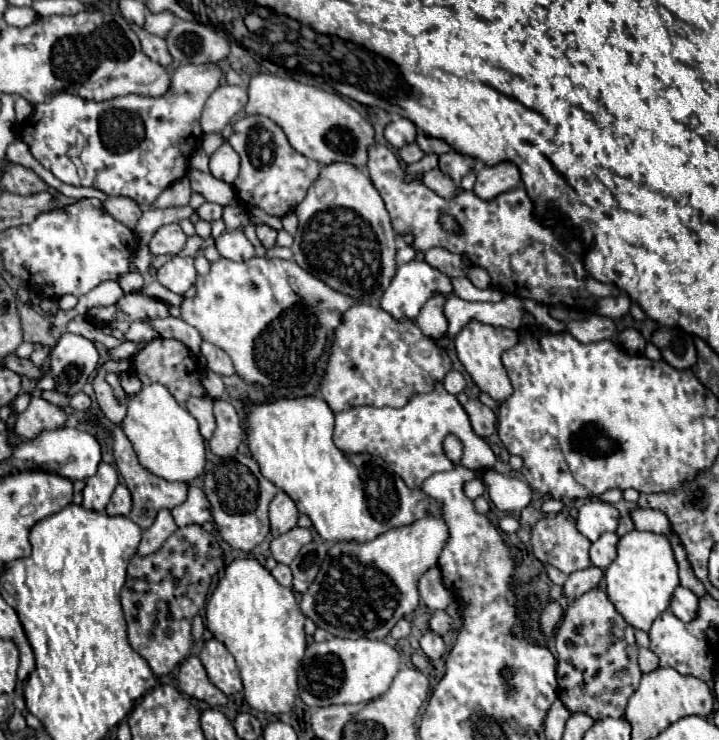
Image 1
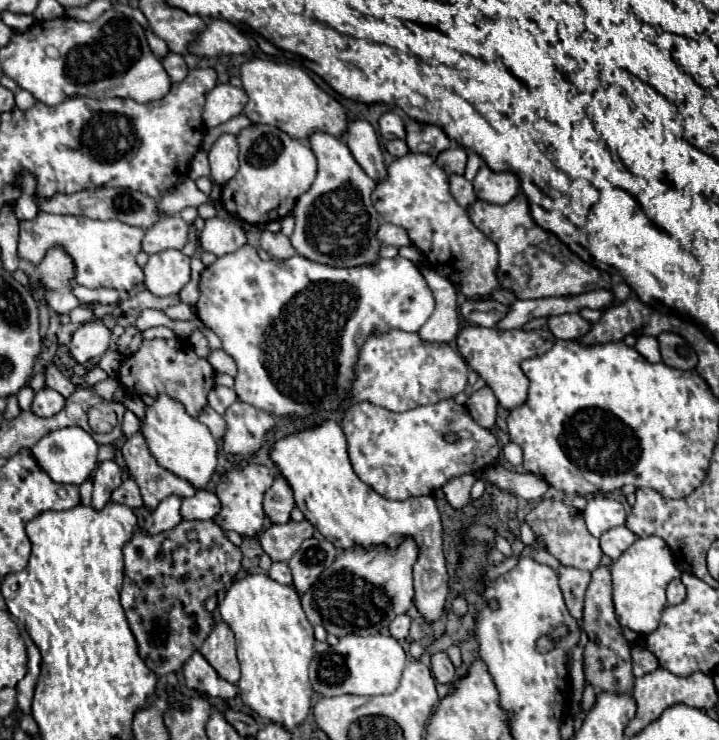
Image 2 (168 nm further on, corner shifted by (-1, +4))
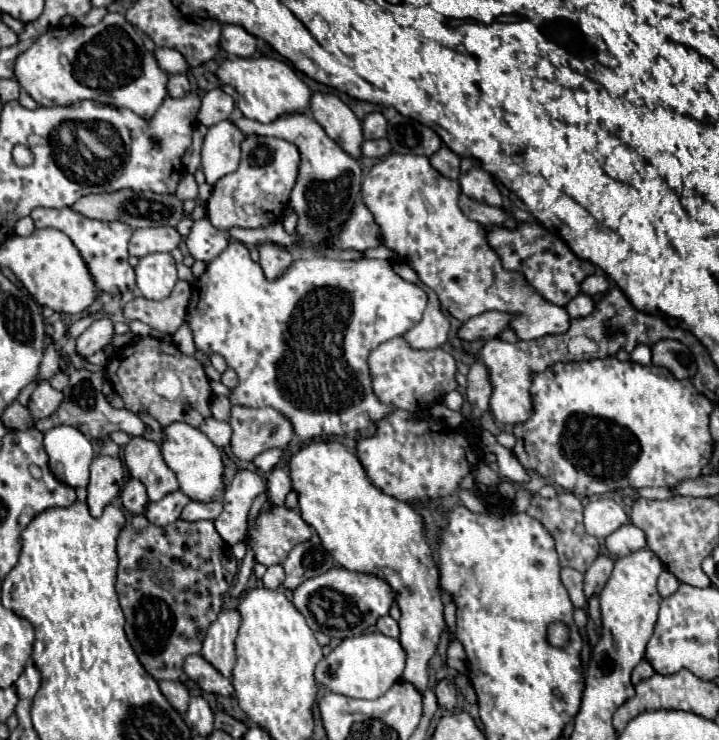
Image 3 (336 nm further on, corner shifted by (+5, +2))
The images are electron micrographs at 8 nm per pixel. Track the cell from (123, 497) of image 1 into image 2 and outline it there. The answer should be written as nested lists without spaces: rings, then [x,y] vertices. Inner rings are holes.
[[[132,478],[122,482],[122,486],[116,488],[116,492],[112,492],[112,502],[124,504],[128,508],[142,508],[144,506],[142,496],[140,496],[140,488]]]

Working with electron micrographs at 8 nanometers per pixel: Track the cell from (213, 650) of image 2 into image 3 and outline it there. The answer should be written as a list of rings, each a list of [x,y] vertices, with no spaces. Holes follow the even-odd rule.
[[[224,610],[216,618],[216,622],[210,624],[202,644],[202,658],[206,658],[224,678],[232,678],[232,668],[236,662],[234,638],[238,634],[238,626],[238,610]]]

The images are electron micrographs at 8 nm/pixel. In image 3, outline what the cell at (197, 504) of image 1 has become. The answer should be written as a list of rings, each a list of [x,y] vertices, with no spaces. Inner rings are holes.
[[[188,502],[188,506],[182,510],[182,520],[196,522],[196,520],[216,520],[222,512],[222,502]]]

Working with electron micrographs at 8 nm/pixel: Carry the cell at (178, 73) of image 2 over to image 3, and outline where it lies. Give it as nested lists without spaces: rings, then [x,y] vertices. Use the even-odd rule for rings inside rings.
[[[168,74],[168,96],[180,98],[190,90],[190,82],[184,74]]]

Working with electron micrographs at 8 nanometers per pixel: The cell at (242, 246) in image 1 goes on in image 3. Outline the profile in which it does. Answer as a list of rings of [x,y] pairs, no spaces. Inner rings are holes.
[[[202,218],[194,222],[186,238],[186,246],[194,260],[212,262],[218,254],[222,254],[222,250],[226,250],[228,236],[218,228],[214,228],[208,218]]]

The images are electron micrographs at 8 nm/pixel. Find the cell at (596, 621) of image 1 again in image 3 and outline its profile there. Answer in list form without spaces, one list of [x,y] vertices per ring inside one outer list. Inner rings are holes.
[[[598,556],[590,568],[584,574],[584,594],[590,596],[600,596],[602,586],[606,586],[610,572],[614,568],[614,560],[610,556]]]

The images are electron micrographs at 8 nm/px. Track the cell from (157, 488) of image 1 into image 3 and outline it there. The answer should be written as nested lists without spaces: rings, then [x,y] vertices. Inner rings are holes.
[[[132,438],[124,448],[124,464],[132,478],[146,486],[148,500],[156,502],[162,496],[180,490],[174,472],[166,466],[160,446],[146,438]]]

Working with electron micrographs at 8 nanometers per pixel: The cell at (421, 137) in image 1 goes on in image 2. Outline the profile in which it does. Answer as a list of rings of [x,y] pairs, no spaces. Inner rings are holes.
[[[404,118],[404,126],[406,126],[406,144],[410,152],[420,152],[436,158],[440,152],[450,148],[448,136],[432,124]]]

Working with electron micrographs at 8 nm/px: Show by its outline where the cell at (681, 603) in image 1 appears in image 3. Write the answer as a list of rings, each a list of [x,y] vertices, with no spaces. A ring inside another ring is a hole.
[[[664,570],[660,574],[660,578],[658,578],[658,592],[660,592],[662,598],[668,598],[670,594],[674,594],[678,590],[678,586],[680,586],[680,580],[674,574],[670,574],[668,570]]]

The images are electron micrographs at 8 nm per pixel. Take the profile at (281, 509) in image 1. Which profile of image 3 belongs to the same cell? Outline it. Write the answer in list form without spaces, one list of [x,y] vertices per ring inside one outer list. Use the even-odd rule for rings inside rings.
[[[272,468],[268,474],[268,500],[272,506],[282,506],[286,494],[292,490],[292,482],[286,470]]]

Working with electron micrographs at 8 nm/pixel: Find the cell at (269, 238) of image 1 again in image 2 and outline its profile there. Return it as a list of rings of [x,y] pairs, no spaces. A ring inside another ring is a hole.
[[[264,230],[264,232],[262,232],[262,238],[260,238],[260,246],[262,246],[274,260],[288,260],[288,258],[292,258],[292,256],[296,254],[296,250],[292,248],[290,240],[288,240],[282,232],[274,234],[274,232]]]

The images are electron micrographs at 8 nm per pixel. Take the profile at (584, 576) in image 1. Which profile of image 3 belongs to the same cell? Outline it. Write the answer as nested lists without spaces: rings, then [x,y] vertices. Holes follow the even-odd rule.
[[[562,568],[560,576],[562,576],[562,584],[568,590],[568,596],[570,596],[572,604],[574,604],[574,608],[586,608],[586,596],[582,592],[584,576],[574,568]]]

